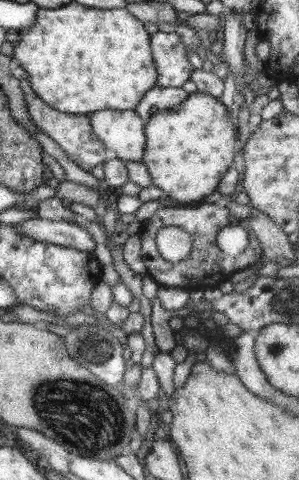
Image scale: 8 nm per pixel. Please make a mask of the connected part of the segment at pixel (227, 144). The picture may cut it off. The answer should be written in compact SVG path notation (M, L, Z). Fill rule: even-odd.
M195 91L189 93L179 104L149 116L146 124L146 146L140 161L147 167L150 184L160 188L163 196L177 202L199 201L216 190L219 178L232 166L233 144L235 128L219 98Z

